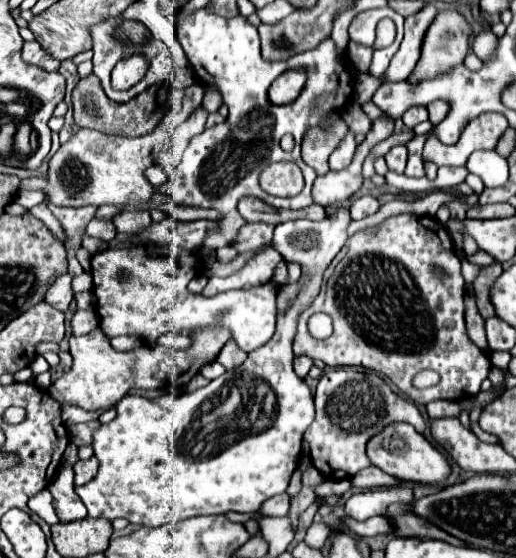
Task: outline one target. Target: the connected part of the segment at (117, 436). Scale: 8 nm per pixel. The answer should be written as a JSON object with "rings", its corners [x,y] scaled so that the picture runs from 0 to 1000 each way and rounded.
{"rings":[[[659,367],[651,375],[651,382],[636,385],[628,396],[597,396],[597,392],[578,392],[578,396],[554,396],[547,403],[535,403],[531,410],[531,428],[527,428],[527,443],[547,457],[547,464],[554,471],[578,471],[585,478],[585,496],[581,496],[581,522],[578,529],[566,536],[566,543],[554,550],[554,557],[547,565],[539,565],[539,575],[535,575],[535,597],[527,600],[527,608],[500,622],[496,629],[481,633],[481,643],[457,658],[457,661],[446,661],[438,665],[434,672],[426,672],[422,679],[407,683],[399,694],[391,697],[380,697],[376,704],[353,704],[353,708],[310,708],[302,715],[279,715],[279,711],[240,711],[233,722],[229,722],[229,744],[221,754],[213,754],[209,762],[194,762],[186,772],[182,772],[182,815],[186,823],[194,826],[190,833],[190,848],[178,862],[171,862],[167,869],[159,873],[147,873],[147,884],[155,887],[155,894],[171,905],[171,927],[202,927],[209,934],[221,934],[225,927],[240,927],[248,930],[252,937],[260,941],[275,941],[275,944],[310,944],[310,941],[322,941],[322,937],[345,937],[353,930],[364,930],[364,927],[384,927],[384,923],[434,923],[442,916],[457,916],[457,919],[484,919],[484,916],[500,916],[508,909],[508,901],[539,884],[550,884],[558,876],[558,866],[562,866],[562,855],[578,833],[578,819],[581,819],[581,805],[585,805],[585,780],[589,772],[597,769],[597,762],[609,754],[609,711],[597,697],[597,690],[570,668],[566,661],[566,611],[570,611],[570,600],[574,600],[574,582],[578,582],[578,568],[589,554],[597,554],[605,547],[605,539],[612,536],[612,529],[620,525],[620,514],[624,514],[624,493],[632,486],[632,478],[640,475],[640,468],[651,461],[651,453],[667,443],[671,428],[674,428],[674,403],[678,403],[682,389],[678,389],[678,378]]]}

